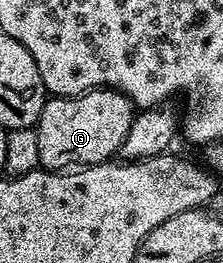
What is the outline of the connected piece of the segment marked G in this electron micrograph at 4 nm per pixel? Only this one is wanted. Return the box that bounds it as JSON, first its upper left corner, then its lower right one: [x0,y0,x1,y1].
[36,89,135,171]

